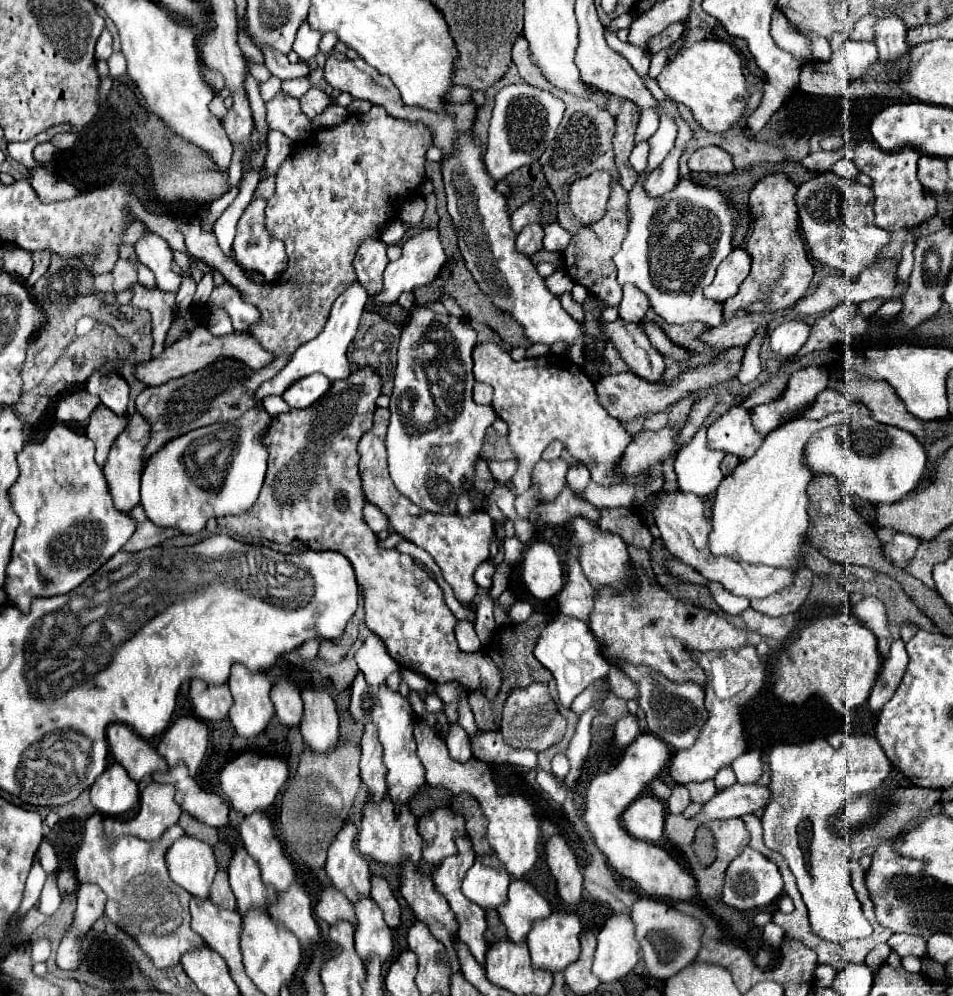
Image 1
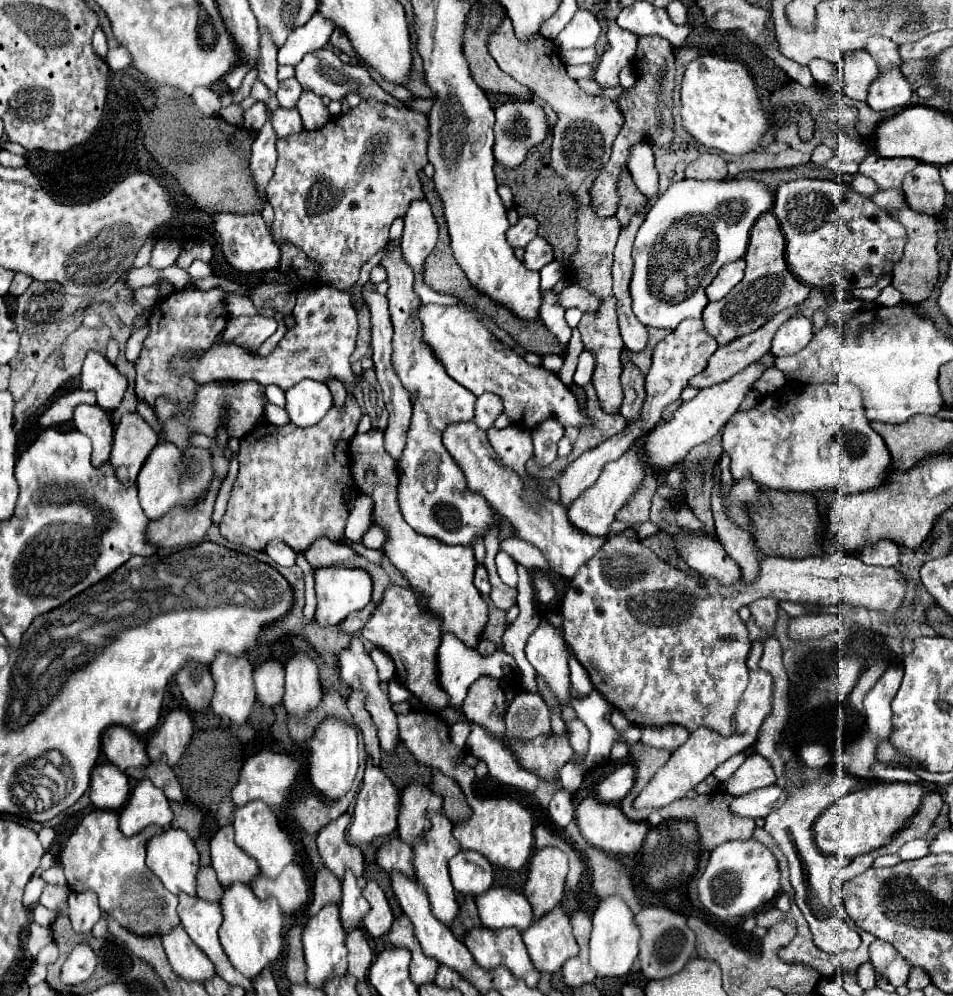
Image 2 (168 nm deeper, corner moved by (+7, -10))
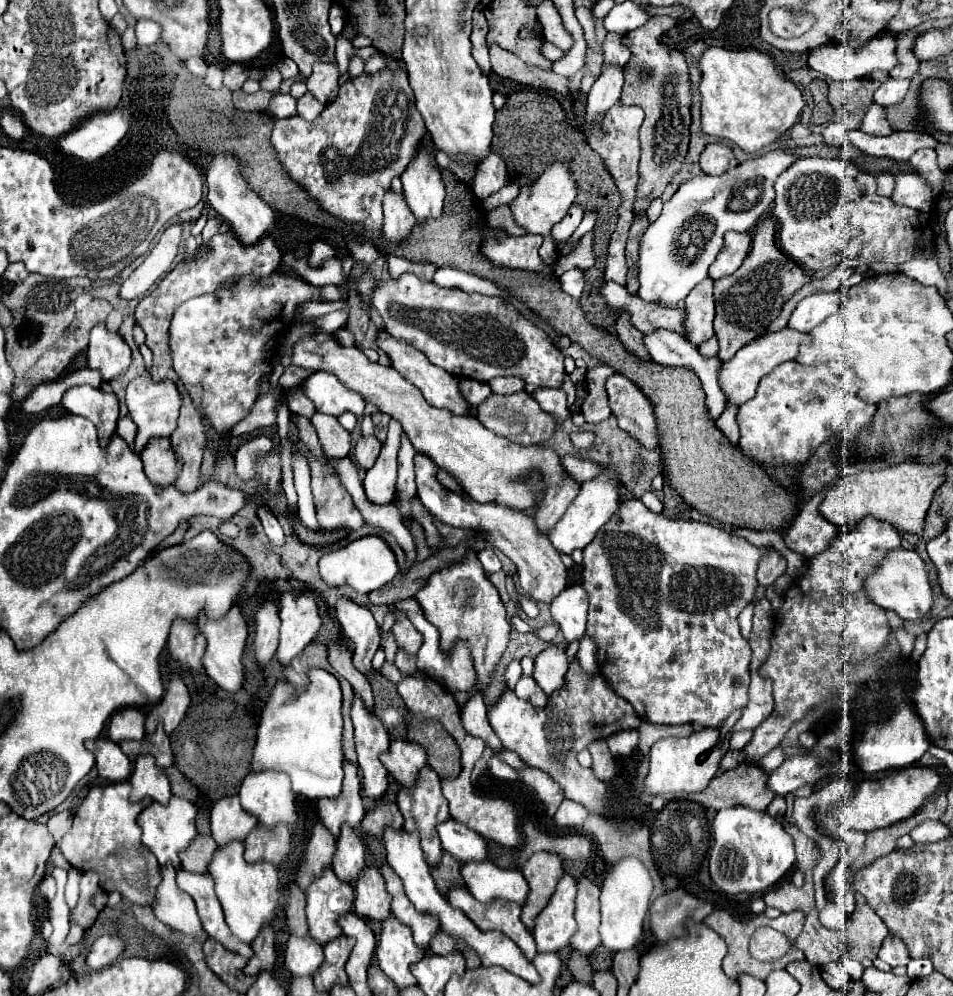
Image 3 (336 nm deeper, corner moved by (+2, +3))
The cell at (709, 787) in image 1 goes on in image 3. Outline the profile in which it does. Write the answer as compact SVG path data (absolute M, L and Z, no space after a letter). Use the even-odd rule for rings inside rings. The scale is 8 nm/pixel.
M729 750L729 752L723 756L719 768L721 768L723 772L727 772L729 768L735 768L735 766L739 766L739 764L741 764L741 752L733 752L733 750Z

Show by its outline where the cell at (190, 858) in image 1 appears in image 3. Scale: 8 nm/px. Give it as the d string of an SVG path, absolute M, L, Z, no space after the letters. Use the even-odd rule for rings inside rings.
M173 796L169 806L161 806L157 802L153 802L147 810L141 812L141 818L139 818L139 826L143 830L143 844L157 856L159 864L161 866L167 866L171 864L175 870L181 870L181 860L179 860L179 854L183 850L189 848L189 844L195 840L197 836L197 828L195 828L195 818L197 818L197 808L185 800L185 798L177 798Z

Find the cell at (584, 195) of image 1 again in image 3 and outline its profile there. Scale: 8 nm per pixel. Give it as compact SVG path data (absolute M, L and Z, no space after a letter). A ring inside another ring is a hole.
M653 16L645 26L631 30L623 36L623 44L631 50L631 60L625 64L625 84L621 102L641 106L645 122L639 130L641 160L639 160L639 184L635 196L635 212L645 212L649 202L665 190L673 174L681 168L689 144L691 124L691 92L689 92L689 70L685 56L661 42L661 36L671 30L677 22L671 16Z

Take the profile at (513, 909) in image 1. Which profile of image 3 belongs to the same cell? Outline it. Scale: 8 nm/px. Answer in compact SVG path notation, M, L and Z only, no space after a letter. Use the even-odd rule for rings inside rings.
M491 862L465 864L461 876L467 882L469 892L483 904L493 900L525 904L531 888L519 870L503 870Z

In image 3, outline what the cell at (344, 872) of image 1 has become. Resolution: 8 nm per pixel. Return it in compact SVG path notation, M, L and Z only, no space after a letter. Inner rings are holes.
M345 762L345 780L343 792L337 798L321 798L319 800L319 816L325 828L335 836L341 834L341 826L347 824L357 828L365 816L365 808L361 802L361 784L357 776L357 768L351 762Z

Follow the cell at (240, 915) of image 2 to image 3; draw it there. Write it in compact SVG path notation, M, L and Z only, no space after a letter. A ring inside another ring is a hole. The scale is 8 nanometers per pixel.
M233 842L233 846L217 848L217 854L209 864L209 874L215 880L215 892L223 906L229 930L241 942L251 944L253 938L257 938L257 934L261 932L261 928L271 924L275 918L279 906L279 888L281 888L277 868L269 866L269 862L247 864L243 858L243 844Z

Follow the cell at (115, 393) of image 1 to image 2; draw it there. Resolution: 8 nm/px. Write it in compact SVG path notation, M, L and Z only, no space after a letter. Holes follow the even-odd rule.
M88 351L82 367L80 385L84 391L94 391L98 405L112 411L120 405L122 395L128 387L126 375L122 375L102 353Z

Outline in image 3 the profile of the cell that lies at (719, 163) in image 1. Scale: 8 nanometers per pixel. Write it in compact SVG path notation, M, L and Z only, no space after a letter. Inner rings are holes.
M707 144L701 152L701 170L705 174L723 174L729 168L737 166L737 160L733 156L733 150L725 144Z

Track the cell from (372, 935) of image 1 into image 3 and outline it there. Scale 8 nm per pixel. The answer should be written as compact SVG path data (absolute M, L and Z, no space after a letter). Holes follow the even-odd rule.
M341 830L337 852L333 858L333 872L341 882L355 884L365 868L365 848L355 830Z

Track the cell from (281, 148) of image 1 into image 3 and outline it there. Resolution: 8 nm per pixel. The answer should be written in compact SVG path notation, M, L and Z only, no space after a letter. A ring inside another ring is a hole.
M217 154L209 166L205 180L207 180L207 202L225 222L229 222L231 232L239 238L241 244L255 246L259 240L271 234L271 228L275 224L275 212L269 206L265 206L255 192L249 190L247 182L239 174L237 160L231 154Z

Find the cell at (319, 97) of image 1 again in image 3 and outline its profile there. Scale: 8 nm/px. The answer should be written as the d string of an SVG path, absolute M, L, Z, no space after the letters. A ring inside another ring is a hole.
M317 62L313 66L313 74L305 80L307 90L321 102L321 104L331 104L337 98L337 90L339 90L339 70L337 64L323 64Z

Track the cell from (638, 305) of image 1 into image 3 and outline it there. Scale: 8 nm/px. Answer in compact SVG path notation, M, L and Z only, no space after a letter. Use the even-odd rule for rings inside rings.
M665 328L653 330L649 334L643 334L643 344L645 344L651 360L655 360L657 364L691 368L699 376L699 380L703 384L703 390L707 394L707 408L709 408L709 418L711 420L717 420L725 412L725 396L719 392L719 386L717 386L717 366L721 366L719 358L705 360L699 350L689 344L681 335L677 334L677 332L671 332L671 330L665 330Z

